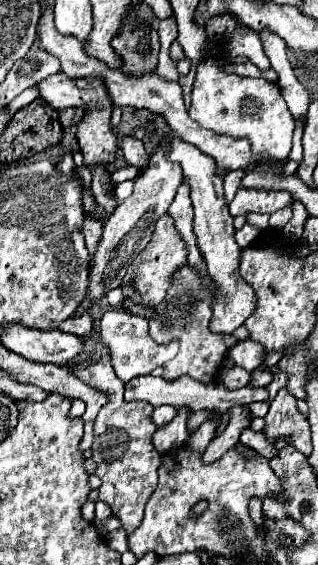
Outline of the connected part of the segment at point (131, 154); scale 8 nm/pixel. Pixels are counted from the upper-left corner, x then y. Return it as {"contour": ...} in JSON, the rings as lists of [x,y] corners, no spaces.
{"contour":[[[123,136],[123,140],[121,140],[121,150],[123,150],[123,154],[125,154],[127,164],[137,166],[139,170],[145,170],[149,156],[147,156],[145,146],[143,146],[143,142],[141,142],[139,138],[135,138],[135,136]]]}

